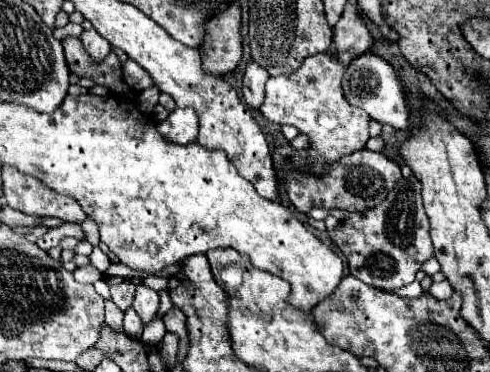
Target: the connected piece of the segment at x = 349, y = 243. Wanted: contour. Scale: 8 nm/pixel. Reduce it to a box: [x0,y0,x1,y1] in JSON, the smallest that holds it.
[328,179,434,291]

